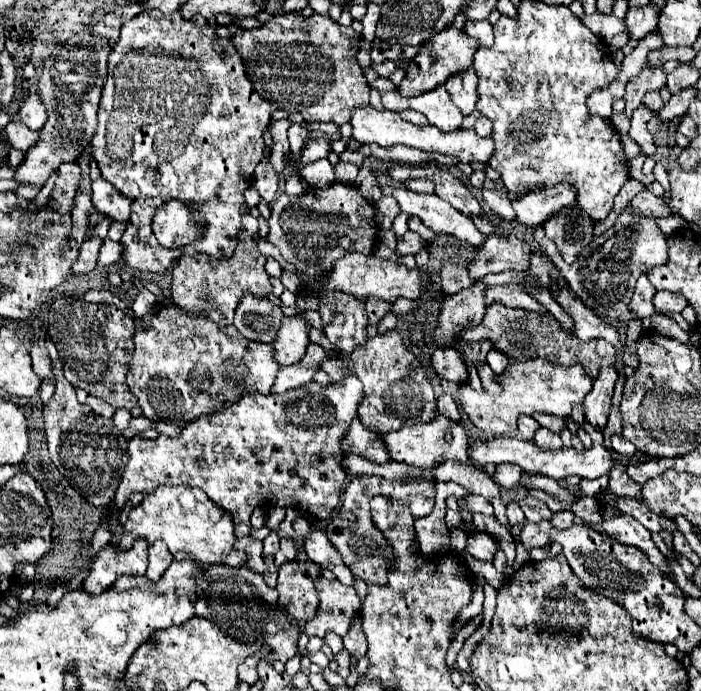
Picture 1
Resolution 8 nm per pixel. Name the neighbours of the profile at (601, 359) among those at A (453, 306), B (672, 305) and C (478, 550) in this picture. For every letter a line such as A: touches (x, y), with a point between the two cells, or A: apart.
A: touches (470, 326)
B: apart
C: apart

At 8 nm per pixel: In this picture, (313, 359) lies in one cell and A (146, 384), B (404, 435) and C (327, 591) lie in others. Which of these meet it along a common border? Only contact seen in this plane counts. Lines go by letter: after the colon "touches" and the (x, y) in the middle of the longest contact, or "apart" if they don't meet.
A: touches (274, 380)
B: apart
C: apart

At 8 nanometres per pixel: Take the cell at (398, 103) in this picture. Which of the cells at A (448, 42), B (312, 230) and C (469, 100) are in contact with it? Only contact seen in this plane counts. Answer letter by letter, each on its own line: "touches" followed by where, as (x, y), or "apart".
A: touches (417, 95)
B: apart
C: touches (452, 101)

